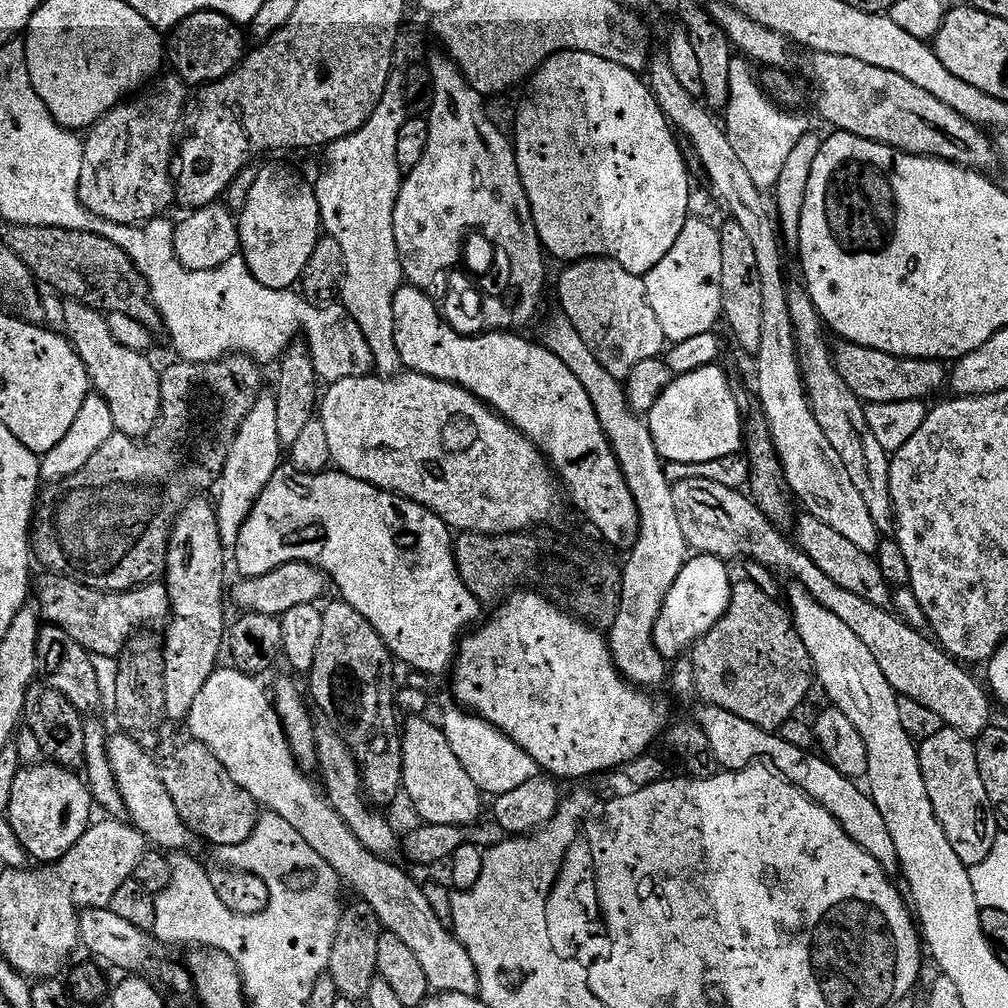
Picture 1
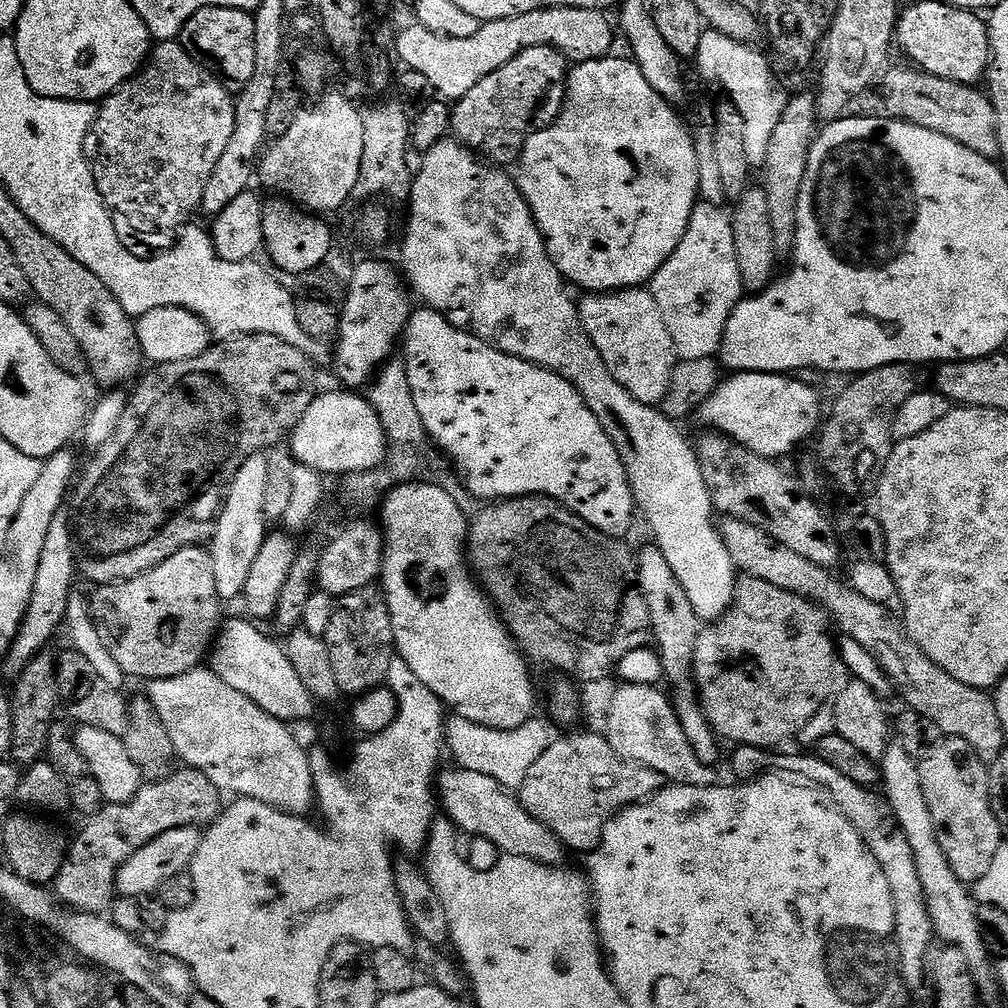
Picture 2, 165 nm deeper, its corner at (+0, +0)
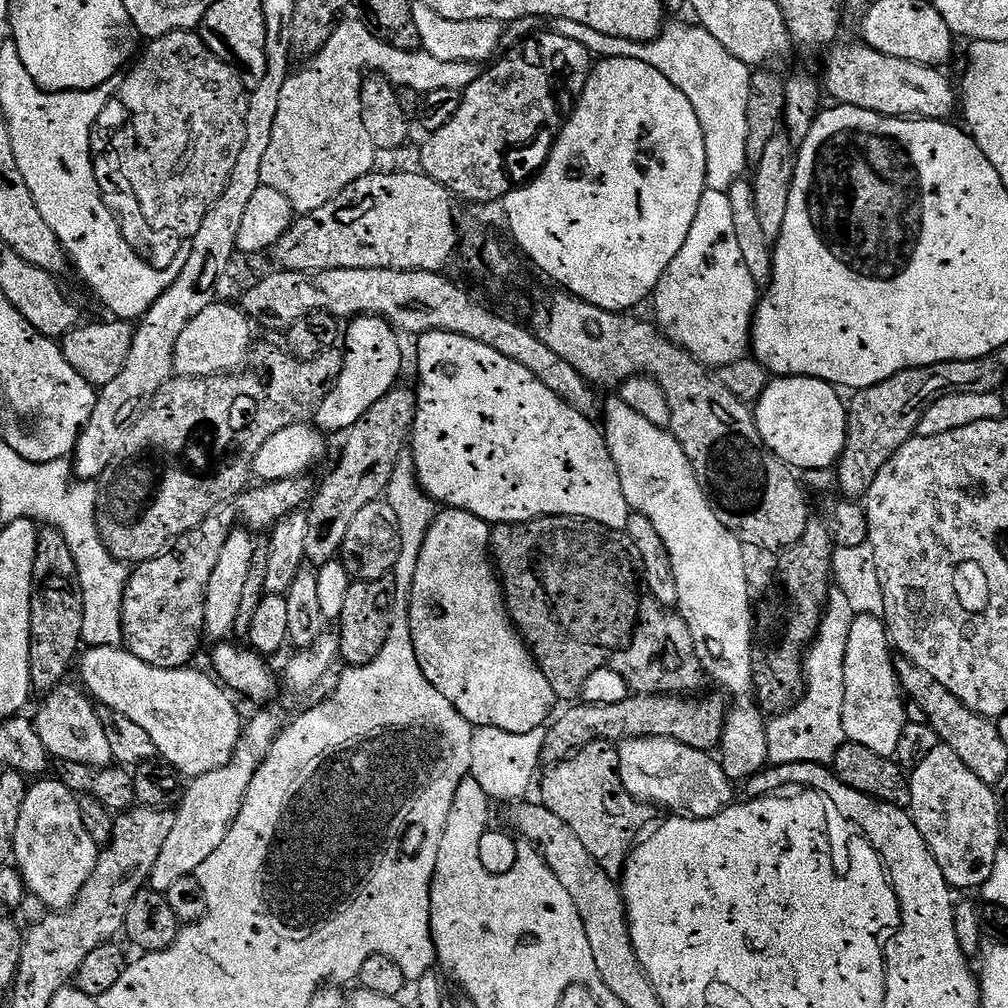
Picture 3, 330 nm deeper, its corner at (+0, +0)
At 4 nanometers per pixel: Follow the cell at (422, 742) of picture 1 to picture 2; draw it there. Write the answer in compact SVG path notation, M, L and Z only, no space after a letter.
M452 766L449 772L441 771L438 776L438 804L444 812L469 837L486 838L498 846L505 856L530 858L539 864L560 866L565 863L566 849L558 837L538 818L534 818L520 804L509 789L504 788L493 777L475 773L474 770Z

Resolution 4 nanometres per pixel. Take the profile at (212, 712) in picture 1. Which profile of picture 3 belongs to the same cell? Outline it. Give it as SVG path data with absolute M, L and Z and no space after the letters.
M121 646L85 647L78 660L80 680L83 691L93 701L106 708L112 708L118 714L126 714L130 722L138 722L154 742L159 759L176 769L184 778L195 778L210 774L230 762L234 750L241 741L242 720L233 697L211 675L199 672L196 666L182 668L159 668L142 662L134 653Z

